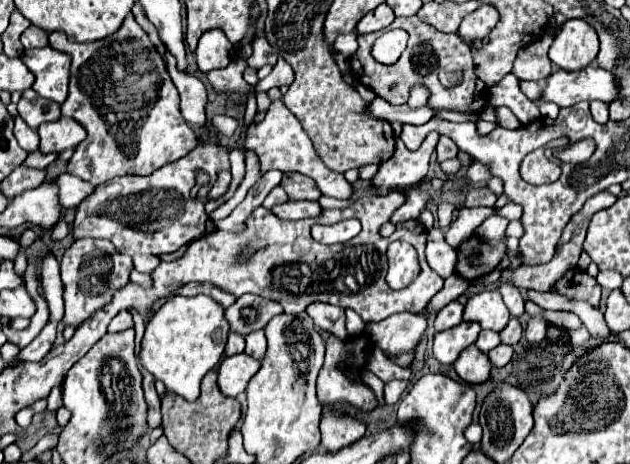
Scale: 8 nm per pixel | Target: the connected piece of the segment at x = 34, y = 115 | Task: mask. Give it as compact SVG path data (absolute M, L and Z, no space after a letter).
M25 89L19 99L19 115L31 129L37 129L45 121L57 121L61 111L55 101L39 97L33 89Z

